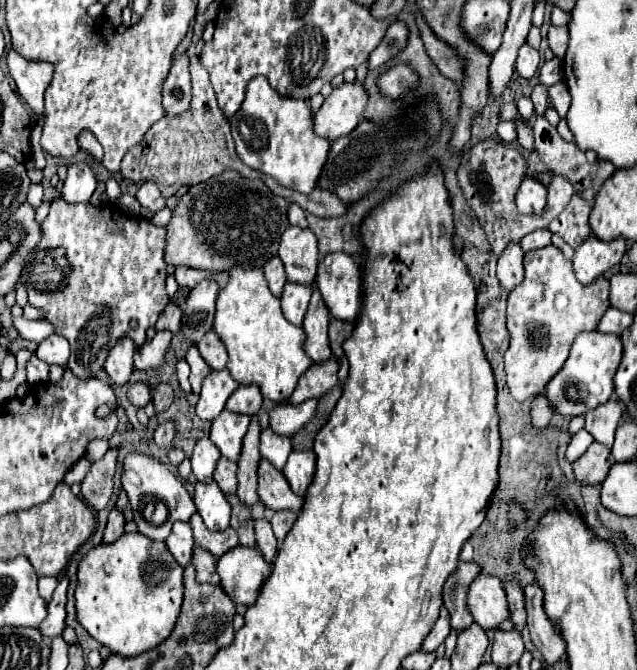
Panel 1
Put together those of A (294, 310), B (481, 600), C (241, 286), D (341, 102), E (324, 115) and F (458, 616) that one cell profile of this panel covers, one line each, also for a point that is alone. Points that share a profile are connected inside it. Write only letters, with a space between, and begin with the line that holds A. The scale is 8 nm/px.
A
B
C
D E
F

